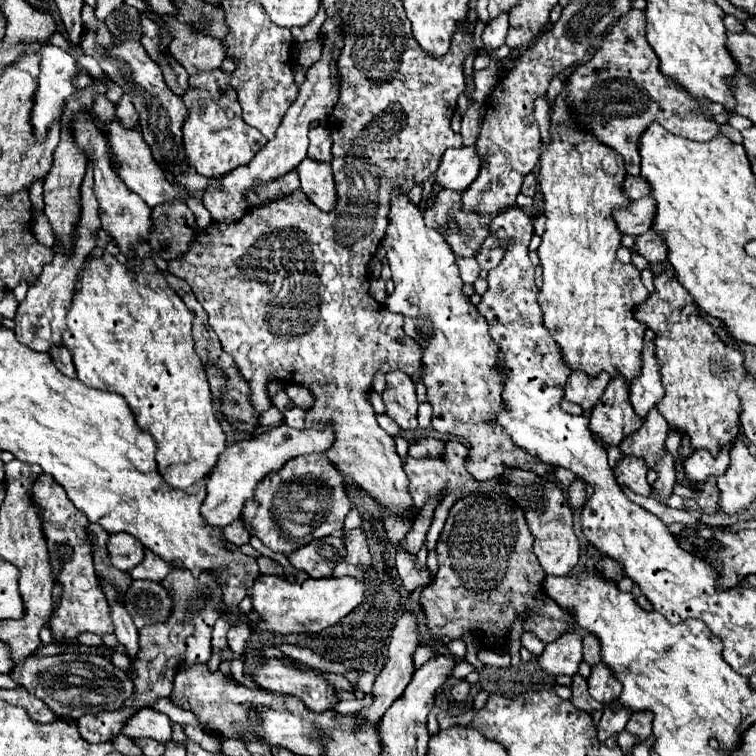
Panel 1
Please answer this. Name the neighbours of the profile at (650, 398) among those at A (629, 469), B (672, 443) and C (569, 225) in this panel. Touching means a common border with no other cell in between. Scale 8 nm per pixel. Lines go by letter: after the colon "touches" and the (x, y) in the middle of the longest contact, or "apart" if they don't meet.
A: apart
B: apart
C: touches (640, 364)

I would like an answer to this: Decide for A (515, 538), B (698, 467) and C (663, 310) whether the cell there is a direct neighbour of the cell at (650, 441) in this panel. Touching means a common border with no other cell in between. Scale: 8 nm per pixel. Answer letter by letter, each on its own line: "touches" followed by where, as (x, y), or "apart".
A: apart
B: apart
C: touches (663, 417)

